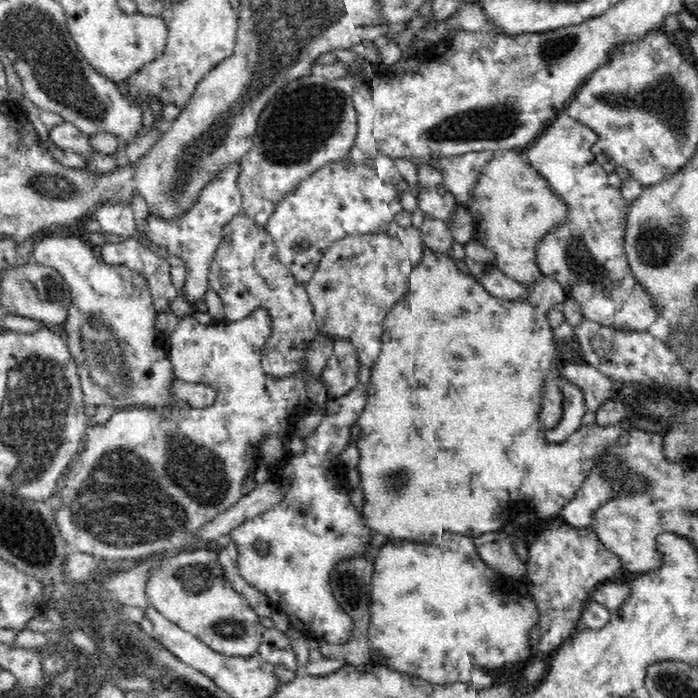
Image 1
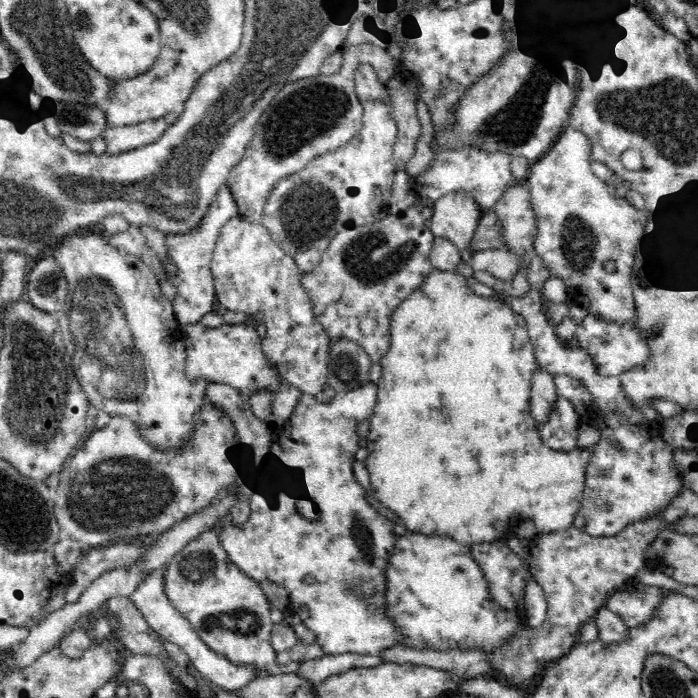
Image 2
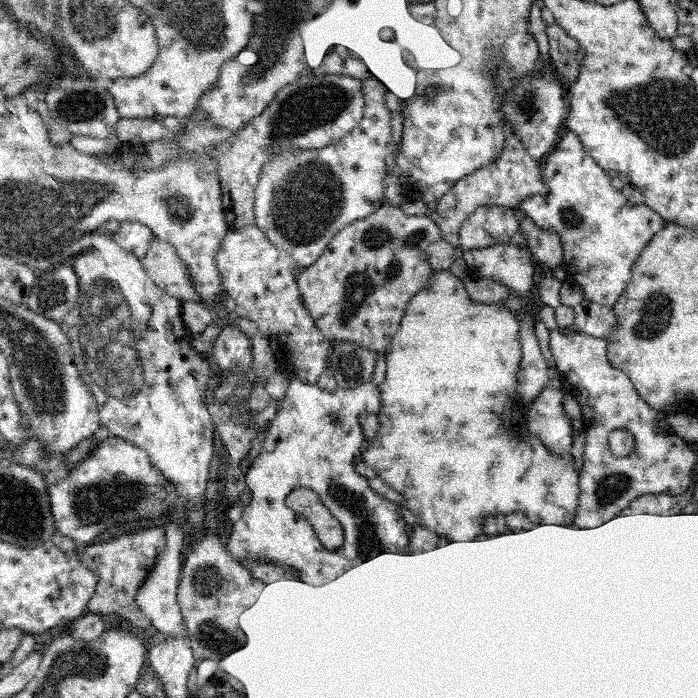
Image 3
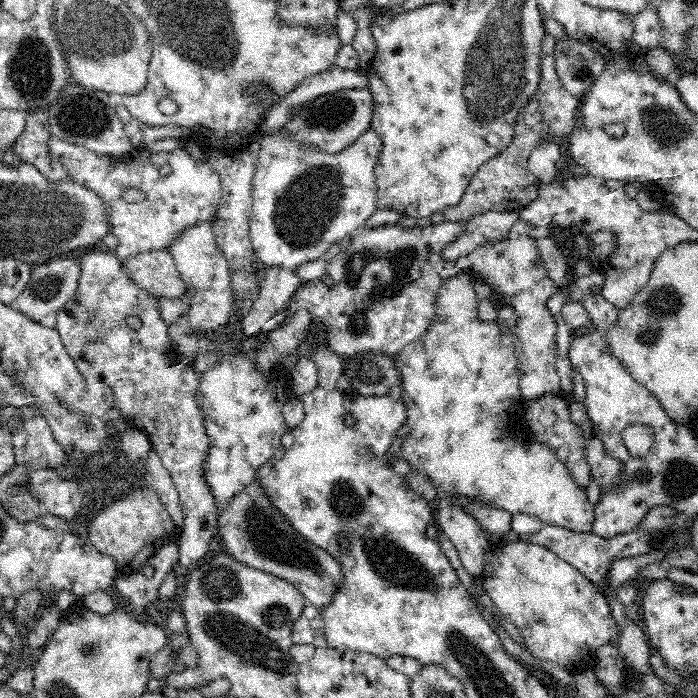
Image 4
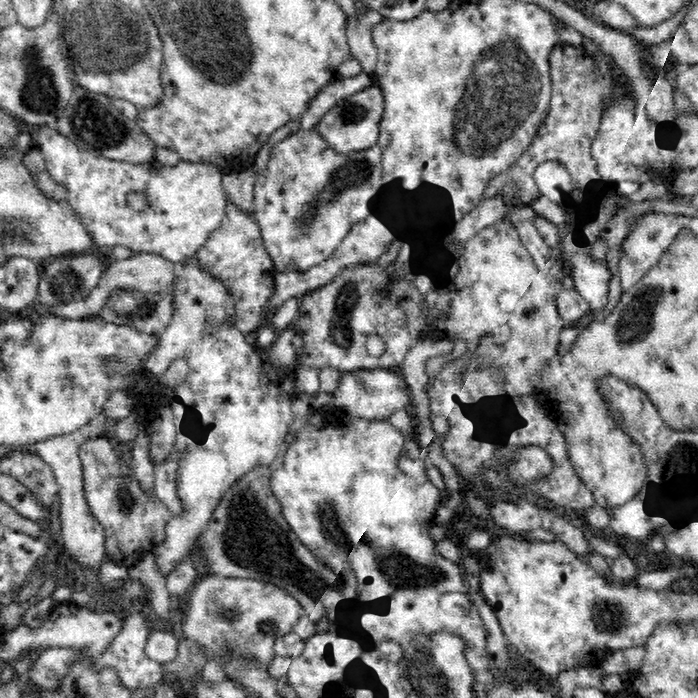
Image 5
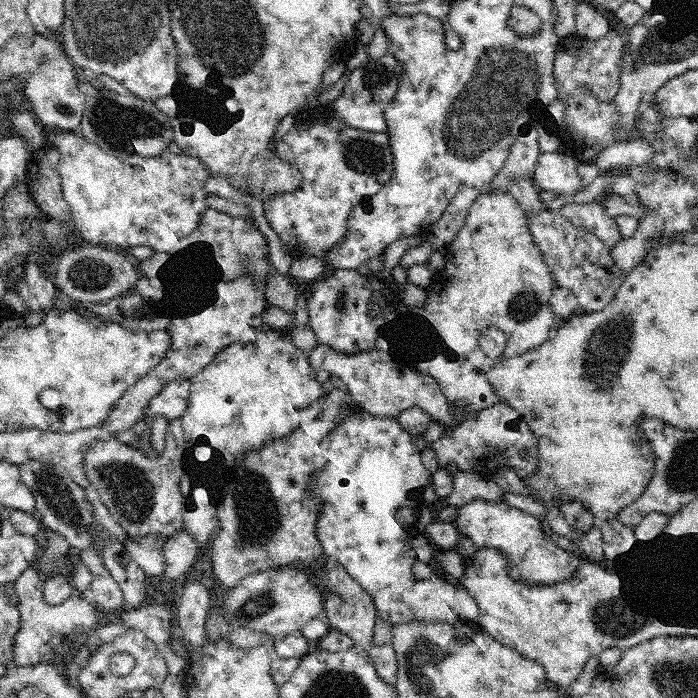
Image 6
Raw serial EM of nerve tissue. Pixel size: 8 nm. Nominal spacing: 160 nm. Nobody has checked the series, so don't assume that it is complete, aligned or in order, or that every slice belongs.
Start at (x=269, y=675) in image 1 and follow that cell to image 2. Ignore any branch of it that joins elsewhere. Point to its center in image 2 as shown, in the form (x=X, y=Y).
(x=150, y=597)

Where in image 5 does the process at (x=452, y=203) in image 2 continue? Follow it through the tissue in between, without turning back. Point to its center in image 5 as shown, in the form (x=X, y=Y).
(x=579, y=93)

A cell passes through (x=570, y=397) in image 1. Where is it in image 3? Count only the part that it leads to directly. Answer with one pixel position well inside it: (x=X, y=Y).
(x=548, y=421)

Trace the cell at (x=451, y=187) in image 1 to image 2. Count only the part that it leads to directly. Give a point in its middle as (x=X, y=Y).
(x=483, y=176)

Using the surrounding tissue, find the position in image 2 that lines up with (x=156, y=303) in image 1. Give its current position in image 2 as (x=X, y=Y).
(x=154, y=295)

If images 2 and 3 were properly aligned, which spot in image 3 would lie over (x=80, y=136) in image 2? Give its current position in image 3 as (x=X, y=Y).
(x=76, y=129)

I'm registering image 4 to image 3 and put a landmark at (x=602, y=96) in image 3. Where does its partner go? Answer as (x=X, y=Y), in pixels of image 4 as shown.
(x=598, y=106)

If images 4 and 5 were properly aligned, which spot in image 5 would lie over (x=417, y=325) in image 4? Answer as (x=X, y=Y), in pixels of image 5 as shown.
(x=404, y=336)

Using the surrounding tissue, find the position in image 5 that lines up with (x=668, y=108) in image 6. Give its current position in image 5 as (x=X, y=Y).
(x=678, y=108)

